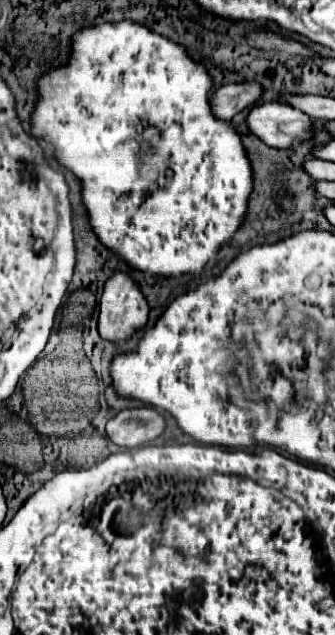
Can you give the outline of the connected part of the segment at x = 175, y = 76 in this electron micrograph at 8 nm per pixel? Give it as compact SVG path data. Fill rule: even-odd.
M121 21L121 23L105 23L105 25L97 25L93 29L83 29L79 33L73 35L73 53L71 59L65 67L61 69L53 69L49 71L45 77L39 79L39 101L33 113L33 129L31 133L39 139L45 139L47 143L51 143L54 149L54 156L60 166L69 169L83 183L83 203L89 209L89 217L93 223L93 229L99 237L99 241L109 247L117 257L121 257L123 261L127 261L129 265L133 265L139 271L147 271L153 275L179 275L179 273L187 273L187 271L201 271L205 265L213 265L211 257L217 253L217 249L221 245L225 245L233 233L237 231L237 227L243 221L243 215L247 211L247 199L249 193L253 191L253 179L251 179L251 167L249 161L245 157L245 149L241 145L239 135L235 133L231 123L223 123L217 121L211 113L211 105L209 105L209 97L211 97L211 77L205 69L205 65L195 63L189 53L185 51L185 47L157 35L151 33L147 27L137 25L133 21ZM145 123L151 123L157 129L169 129L173 123L177 123L181 127L181 147L177 153L173 153L169 157L169 170L167 174L158 183L151 183L147 189L147 195L137 197L135 193L143 193L143 185L141 185L141 175L139 171L135 171L135 163L137 163L137 153L145 153L151 149L149 143L141 141L141 131L145 129ZM209 151L207 157L203 157L203 153Z

